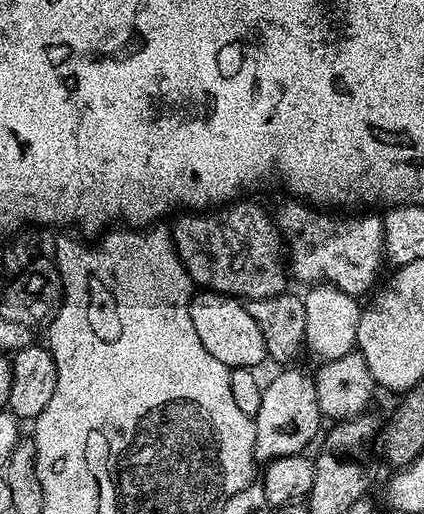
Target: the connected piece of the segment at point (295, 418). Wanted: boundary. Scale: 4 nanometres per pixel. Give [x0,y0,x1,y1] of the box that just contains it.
[254,367,322,463]

